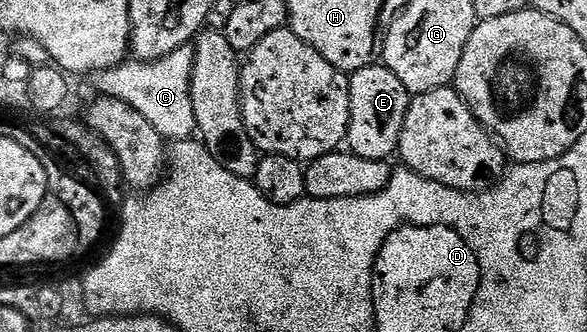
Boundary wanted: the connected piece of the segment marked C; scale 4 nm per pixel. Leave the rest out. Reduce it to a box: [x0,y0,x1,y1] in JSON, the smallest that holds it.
[132,44,195,139]

